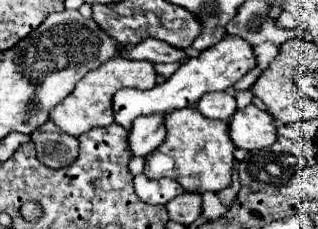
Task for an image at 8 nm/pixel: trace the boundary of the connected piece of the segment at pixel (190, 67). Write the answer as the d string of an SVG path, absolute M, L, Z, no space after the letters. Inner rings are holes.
M225 35L217 45L201 51L197 57L187 59L181 67L161 85L153 89L131 89L123 87L113 97L113 117L125 129L131 129L133 121L139 115L153 115L153 113L169 113L173 109L193 107L205 93L209 91L229 91L249 69L255 67L253 49L241 37Z

